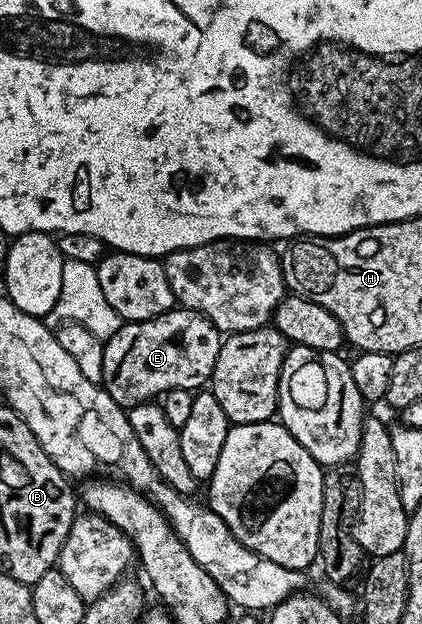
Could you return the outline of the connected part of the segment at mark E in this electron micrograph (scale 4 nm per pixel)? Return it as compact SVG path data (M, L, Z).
M180 305L147 321L122 322L121 328L104 340L101 383L105 392L126 409L156 400L166 391L204 388L212 380L222 338L222 332L206 315Z

